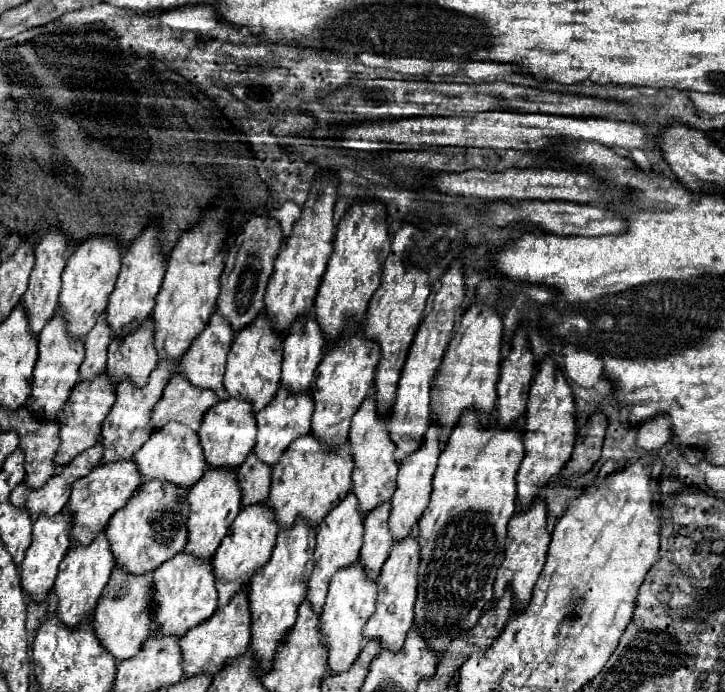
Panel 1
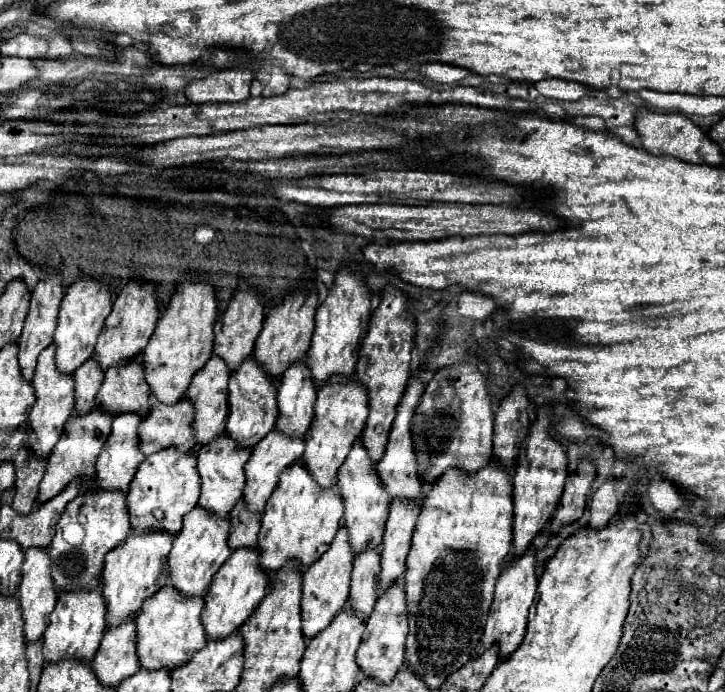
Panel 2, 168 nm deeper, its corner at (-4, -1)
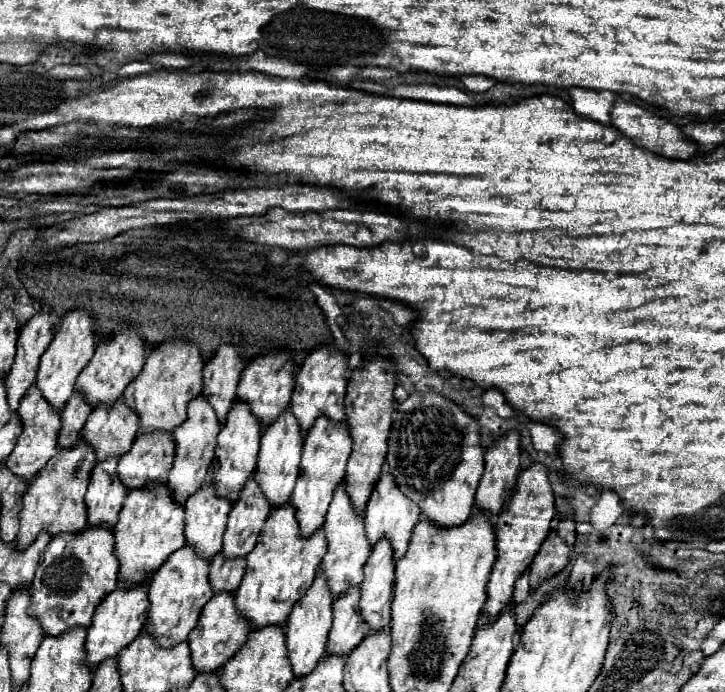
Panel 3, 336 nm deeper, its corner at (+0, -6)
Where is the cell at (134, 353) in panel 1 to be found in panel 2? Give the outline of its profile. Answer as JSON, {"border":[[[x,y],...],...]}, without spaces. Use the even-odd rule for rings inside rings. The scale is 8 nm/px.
{"border":[[[140,361],[124,363],[124,367],[112,367],[112,371],[106,371],[106,379],[96,395],[98,403],[112,415],[122,411],[146,415],[148,397],[150,391]]]}

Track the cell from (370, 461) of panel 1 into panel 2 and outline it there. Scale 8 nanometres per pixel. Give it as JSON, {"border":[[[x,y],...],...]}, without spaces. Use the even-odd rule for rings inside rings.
{"border":[[[358,439],[352,445],[352,451],[342,463],[338,471],[338,485],[340,485],[340,493],[344,495],[344,507],[346,507],[342,523],[350,531],[350,545],[354,553],[360,553],[370,547],[378,547],[382,543],[382,533],[384,533],[384,525],[388,519],[388,511],[390,511],[390,495],[380,475],[376,473],[374,461],[370,459],[368,449],[364,447],[362,439]]]}

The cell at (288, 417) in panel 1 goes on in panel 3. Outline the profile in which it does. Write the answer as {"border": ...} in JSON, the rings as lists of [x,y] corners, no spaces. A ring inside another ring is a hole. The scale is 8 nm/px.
{"border":[[[250,478],[240,494],[240,500],[232,506],[228,514],[228,524],[224,532],[224,558],[240,558],[248,556],[258,542],[264,520],[268,518],[268,502],[260,494],[258,484]]]}

